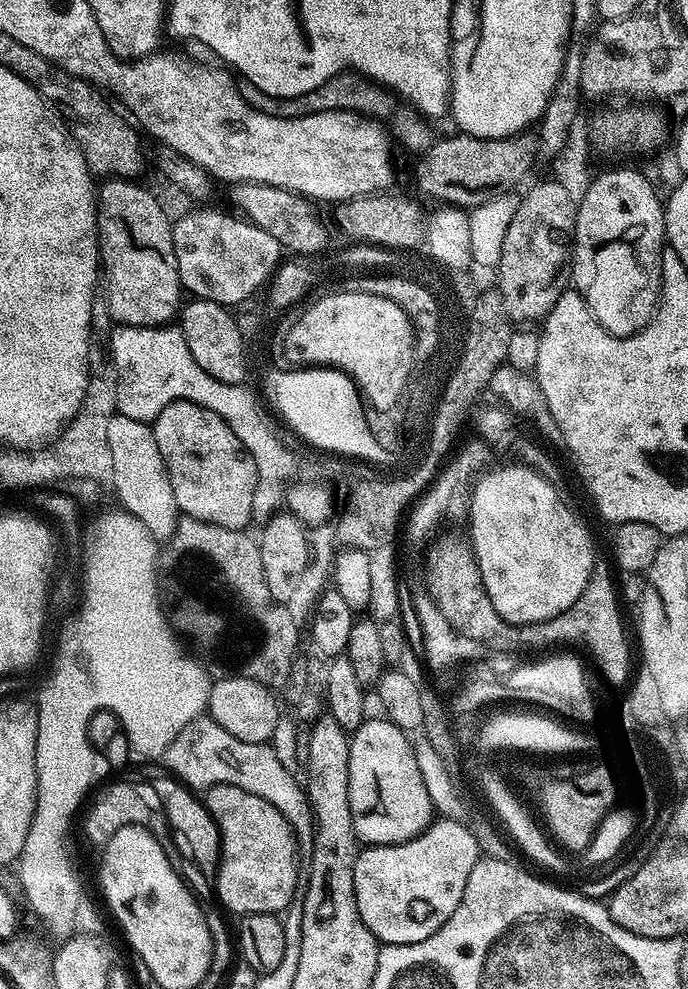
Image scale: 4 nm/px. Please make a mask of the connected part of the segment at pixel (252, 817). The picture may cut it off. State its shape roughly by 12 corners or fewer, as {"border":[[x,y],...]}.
{"border":[[229,784],[202,801],[220,831],[214,885],[235,914],[298,895],[296,833]]}

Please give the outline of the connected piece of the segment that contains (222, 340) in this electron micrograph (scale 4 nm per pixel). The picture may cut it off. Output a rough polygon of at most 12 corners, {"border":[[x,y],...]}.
{"border":[[192,298],[178,327],[194,362],[218,382],[250,371],[236,316]]}

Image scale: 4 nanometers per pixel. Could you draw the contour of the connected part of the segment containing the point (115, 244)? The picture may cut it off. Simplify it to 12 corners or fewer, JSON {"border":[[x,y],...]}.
{"border":[[108,178],[96,230],[108,308],[155,328],[181,307],[173,221]]}

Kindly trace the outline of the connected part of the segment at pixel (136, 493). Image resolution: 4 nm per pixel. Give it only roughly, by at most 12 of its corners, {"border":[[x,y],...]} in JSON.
{"border":[[116,416],[110,484],[157,541],[176,499],[151,423]]}

